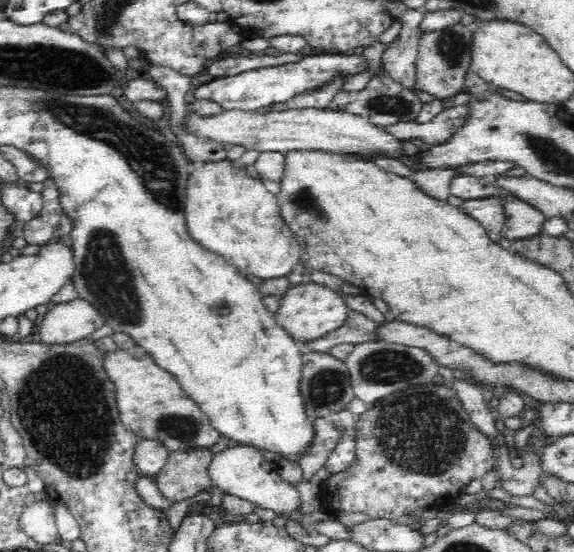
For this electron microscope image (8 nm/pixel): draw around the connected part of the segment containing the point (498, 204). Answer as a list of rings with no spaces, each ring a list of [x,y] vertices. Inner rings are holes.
[[[495,193],[493,196],[465,200],[460,208],[477,222],[481,223],[493,241],[499,242],[504,229],[504,199]]]

